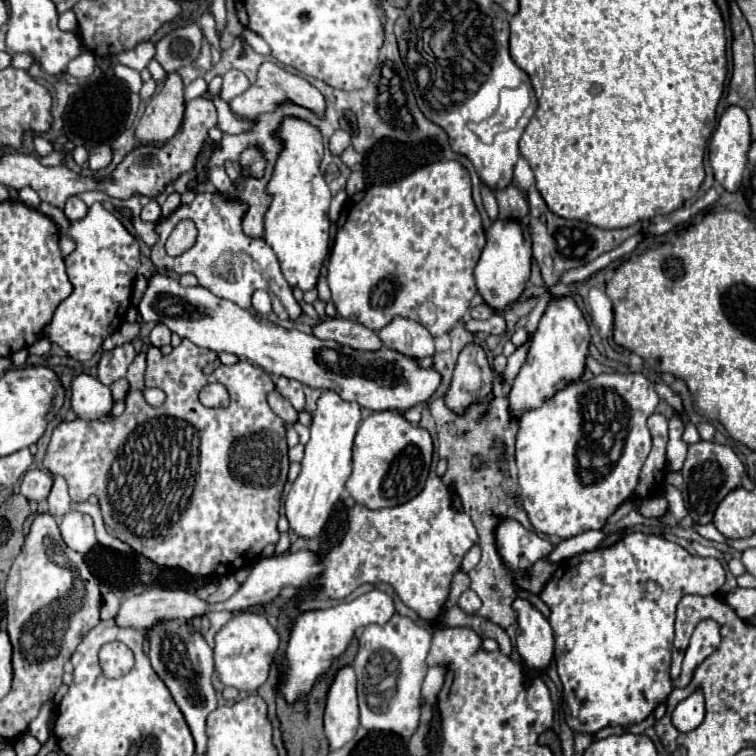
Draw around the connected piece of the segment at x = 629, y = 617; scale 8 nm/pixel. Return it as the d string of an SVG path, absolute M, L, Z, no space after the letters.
M625 534L619 542L607 548L597 548L593 552L585 552L579 556L571 556L563 560L557 570L553 572L551 580L545 584L541 590L539 598L549 606L549 622L553 626L555 634L555 664L562 684L563 704L566 714L566 722L571 726L571 730L581 732L581 734L595 734L597 730L605 726L623 726L629 728L631 724L643 722L647 716L653 714L653 710L667 700L671 690L675 688L671 676L669 676L669 666L671 666L671 648L673 648L673 622L675 622L675 606L685 594L717 594L719 588L725 584L725 568L717 558L703 558L703 556L693 556L689 554L683 546L669 542L661 536L655 534Z

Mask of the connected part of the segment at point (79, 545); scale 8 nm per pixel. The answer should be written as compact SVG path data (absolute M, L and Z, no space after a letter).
M69 512L59 524L59 528L65 544L79 554L87 554L97 544L93 518L89 514Z

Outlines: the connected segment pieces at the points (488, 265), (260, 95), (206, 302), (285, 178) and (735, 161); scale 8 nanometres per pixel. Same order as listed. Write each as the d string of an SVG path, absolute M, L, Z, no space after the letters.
M495 220L487 230L487 244L475 268L477 290L495 312L505 312L523 294L531 274L531 236L517 220Z
M263 62L259 66L259 76L257 76L257 82L249 86L247 92L243 92L241 96L233 98L229 102L229 108L241 116L257 116L261 112L271 112L275 110L275 106L283 100L293 100L295 104L301 104L301 106L307 106L311 110L315 110L317 114L323 114L325 110L325 100L323 100L323 94L319 90L315 90L305 78L301 76L295 76L295 74L289 74L285 72L283 68L279 68L277 64L273 62Z
M159 272L149 276L137 310L143 322L165 324L171 332L201 348L235 354L261 366L269 374L293 378L309 388L333 390L343 400L357 402L361 408L373 412L407 412L417 404L425 404L441 384L441 374L435 368L423 368L417 358L409 358L387 346L365 352L333 340L319 340L295 328L287 330L253 310L243 310L229 300L213 296L203 286L183 288L175 278Z
M285 116L273 136L283 144L283 150L279 152L267 184L267 194L273 198L265 212L265 242L275 250L285 280L293 288L301 288L305 292L315 286L329 244L331 222L327 212L331 192L319 172L323 158L323 136L317 126L295 116Z
M729 106L709 142L709 160L715 180L719 180L729 192L735 192L741 184L741 174L747 166L749 144L751 128L745 110L739 106Z

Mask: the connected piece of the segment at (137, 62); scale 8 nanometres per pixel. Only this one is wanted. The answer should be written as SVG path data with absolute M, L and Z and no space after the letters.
M151 40L139 42L135 48L131 48L129 52L121 52L117 56L113 56L113 62L123 62L125 66L133 68L133 70L143 70L155 56L155 44Z

